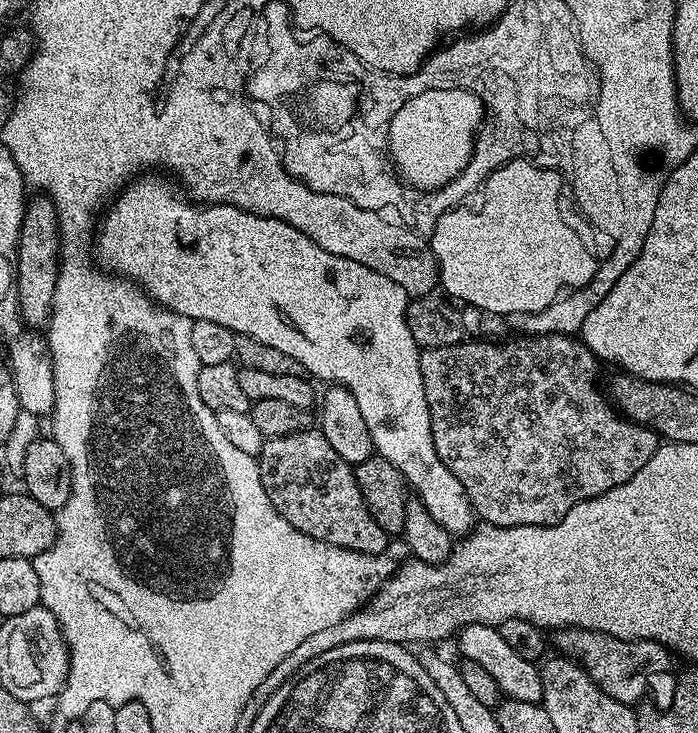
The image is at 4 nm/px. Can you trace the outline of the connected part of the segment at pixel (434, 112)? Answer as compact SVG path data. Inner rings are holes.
M447 88L444 96L446 106L436 98L436 92L416 96L416 100L412 100L412 104L396 116L396 124L392 124L392 152L396 152L396 164L400 164L399 179L412 180L412 187L420 184L420 194L434 193L463 174L463 168L470 162L474 150L476 132L485 117L484 104L477 96L468 96L467 90L459 92L457 88Z

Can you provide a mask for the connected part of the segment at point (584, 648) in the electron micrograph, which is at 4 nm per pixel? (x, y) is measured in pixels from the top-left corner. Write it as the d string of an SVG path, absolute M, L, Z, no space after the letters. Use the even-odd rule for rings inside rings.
M562 628L555 633L556 649L559 655L567 656L585 668L588 677L610 698L629 706L641 703L648 680L668 672L672 668L673 653L665 644L653 640L623 640L598 630L585 628Z

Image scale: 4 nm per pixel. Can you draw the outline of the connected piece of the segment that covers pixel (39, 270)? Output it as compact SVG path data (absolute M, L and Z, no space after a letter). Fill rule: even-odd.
M36 194L24 205L24 224L20 227L20 246L16 249L16 301L20 316L33 330L44 330L52 319L56 279L60 273L62 237L56 207L49 196Z

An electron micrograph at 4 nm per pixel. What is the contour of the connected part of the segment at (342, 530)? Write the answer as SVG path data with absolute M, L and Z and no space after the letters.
M318 430L265 439L258 457L266 498L302 534L330 546L376 556L386 550L388 533L370 518L353 465L348 464Z

